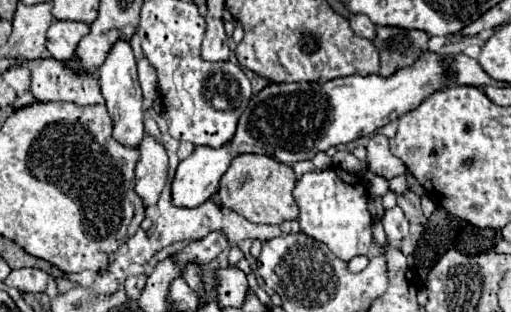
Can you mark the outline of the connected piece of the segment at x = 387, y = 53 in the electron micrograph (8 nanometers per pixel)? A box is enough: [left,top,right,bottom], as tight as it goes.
[372,27,428,77]

